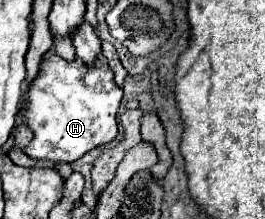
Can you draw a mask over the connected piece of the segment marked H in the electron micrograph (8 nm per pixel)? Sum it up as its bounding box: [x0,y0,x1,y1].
[16,52,122,164]

